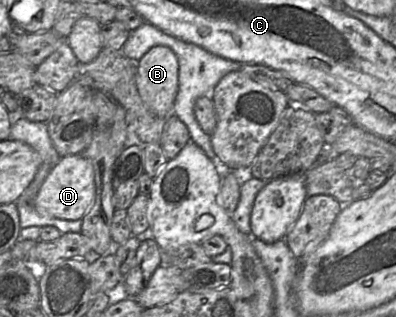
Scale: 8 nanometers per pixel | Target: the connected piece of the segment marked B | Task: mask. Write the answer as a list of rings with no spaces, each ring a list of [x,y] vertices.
[[[167,46],[150,48],[136,63],[136,85],[144,104],[156,115],[167,118],[172,113],[178,92],[178,59]]]

